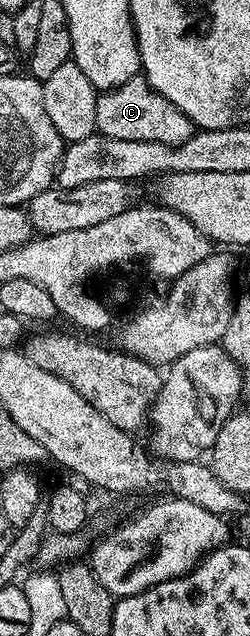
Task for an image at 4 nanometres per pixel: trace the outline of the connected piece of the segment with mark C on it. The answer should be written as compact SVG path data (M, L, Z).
M142 74L135 75L117 89L97 94L95 129L100 135L117 137L121 141L157 141L165 145L181 145L193 134L189 117L158 95Z

